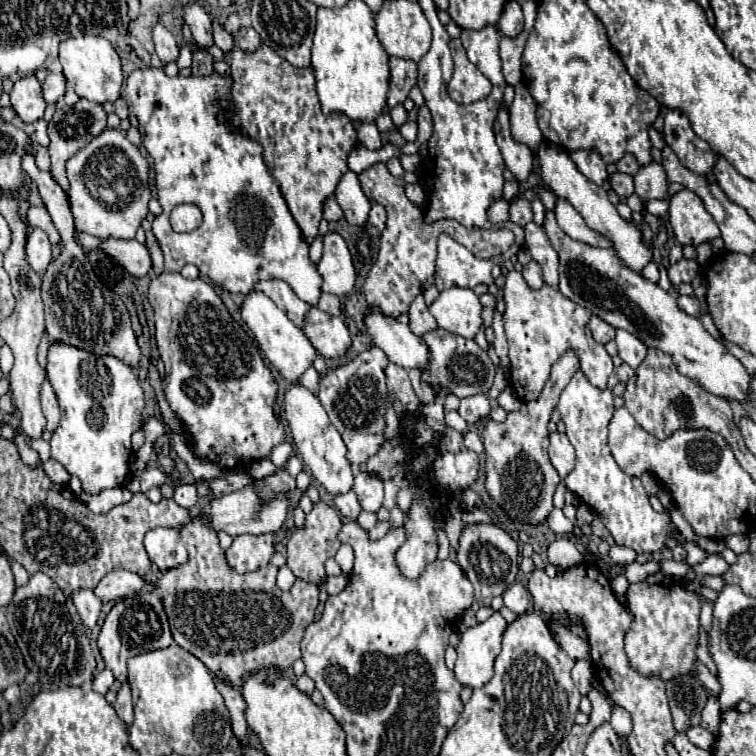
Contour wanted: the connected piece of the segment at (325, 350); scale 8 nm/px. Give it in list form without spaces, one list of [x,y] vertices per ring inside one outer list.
[[[312,307],[312,311],[306,317],[304,335],[310,339],[314,349],[326,359],[340,359],[352,347],[350,331],[344,319],[334,317],[316,307]]]

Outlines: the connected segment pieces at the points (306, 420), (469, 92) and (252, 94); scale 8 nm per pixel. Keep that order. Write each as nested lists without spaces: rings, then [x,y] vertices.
[[[292,385],[286,391],[286,419],[290,423],[294,443],[296,443],[298,451],[302,453],[304,465],[312,471],[316,481],[332,495],[348,493],[352,489],[352,483],[354,483],[350,461],[346,457],[348,449],[344,445],[340,433],[336,431],[336,427],[330,423],[318,397],[302,385]]]
[[[452,39],[450,49],[454,60],[454,74],[448,85],[450,97],[464,105],[484,99],[490,93],[492,83],[482,75],[482,71],[474,63],[468,61],[466,52],[462,52],[460,39]]]
[[[260,45],[254,53],[244,53],[234,47],[226,53],[226,63],[232,67],[232,101],[222,103],[224,109],[234,109],[234,127],[250,135],[264,147],[264,161],[272,177],[280,185],[282,197],[298,223],[308,245],[318,235],[324,199],[334,195],[340,177],[348,171],[348,153],[356,147],[356,127],[340,113],[324,117],[314,87],[312,69],[298,69],[278,57],[270,47]]]

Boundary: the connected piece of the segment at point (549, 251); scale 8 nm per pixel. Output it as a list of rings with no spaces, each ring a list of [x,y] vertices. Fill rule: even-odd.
[[[528,223],[524,231],[526,231],[526,249],[532,255],[532,259],[542,267],[546,285],[556,287],[558,285],[558,253],[550,245],[550,239],[546,237],[544,227],[536,223]]]

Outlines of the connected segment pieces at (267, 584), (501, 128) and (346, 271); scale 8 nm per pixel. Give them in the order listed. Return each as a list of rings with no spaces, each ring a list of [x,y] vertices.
[[[202,519],[184,525],[180,535],[190,559],[186,565],[164,571],[158,581],[174,641],[198,657],[218,681],[226,681],[234,689],[240,689],[246,673],[264,667],[276,667],[278,671],[290,669],[302,655],[302,635],[314,621],[318,587],[298,579],[294,587],[284,593],[276,585],[274,565],[244,575],[236,573],[226,563],[216,533]]]
[[[502,107],[498,117],[496,117],[496,123],[494,123],[494,133],[496,133],[496,143],[502,151],[502,157],[504,157],[504,163],[506,167],[512,171],[514,179],[518,183],[524,183],[532,169],[534,169],[534,153],[522,145],[522,143],[516,143],[510,135],[510,121],[508,121],[508,111]]]
[[[338,233],[324,235],[324,255],[318,263],[322,275],[322,291],[338,297],[348,295],[354,289],[356,271],[346,241]]]

